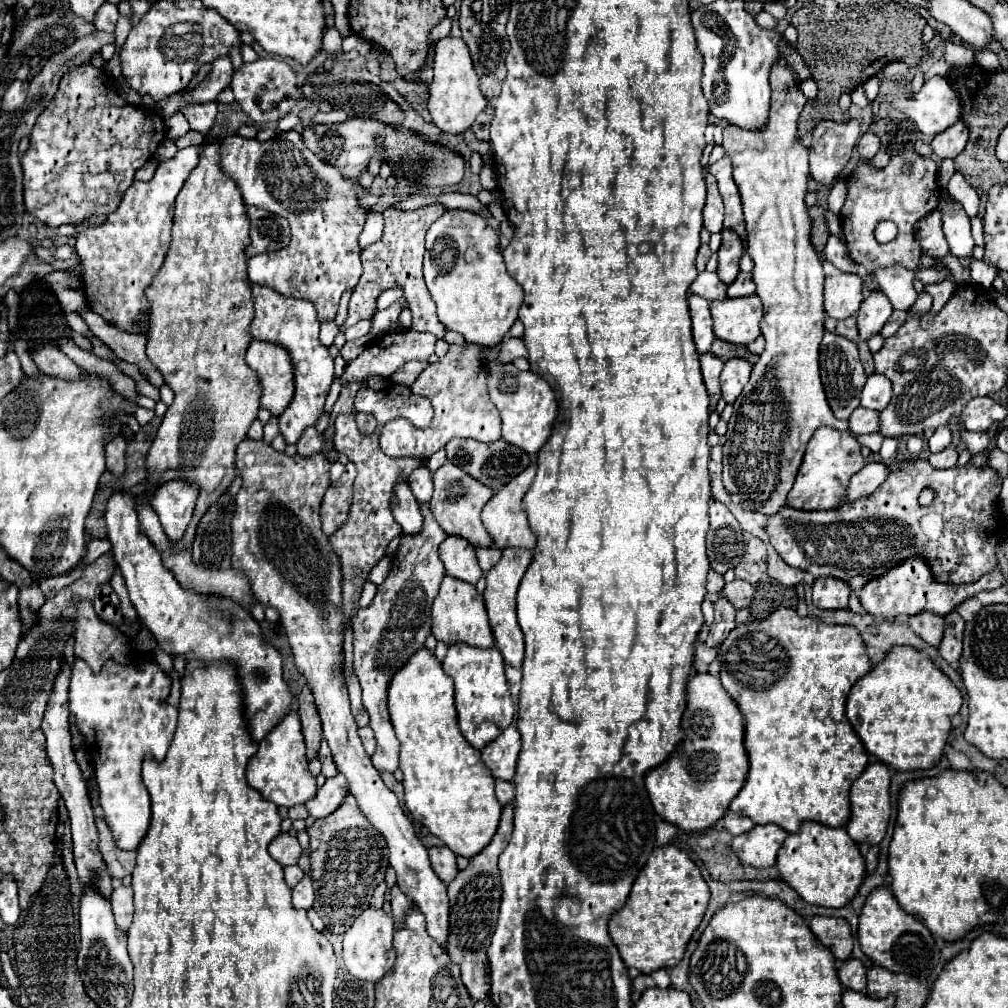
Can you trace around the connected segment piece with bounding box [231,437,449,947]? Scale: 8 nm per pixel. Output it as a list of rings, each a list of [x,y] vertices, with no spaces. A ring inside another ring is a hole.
[[[243,439],[237,447],[237,469],[243,479],[243,487],[235,497],[235,511],[231,519],[231,563],[235,571],[245,573],[251,593],[263,607],[273,607],[279,611],[281,625],[285,627],[285,635],[289,639],[295,667],[299,673],[307,679],[309,689],[315,697],[315,707],[321,717],[323,725],[323,737],[327,739],[331,747],[333,761],[339,769],[339,773],[345,775],[349,793],[357,799],[359,811],[365,815],[365,819],[383,835],[389,847],[389,865],[397,873],[397,885],[399,889],[415,903],[415,907],[425,915],[427,919],[427,933],[445,947],[447,929],[449,929],[449,901],[447,901],[447,887],[445,883],[435,875],[431,861],[427,857],[425,845],[417,839],[411,821],[405,817],[395,793],[387,789],[383,783],[379,771],[371,765],[371,757],[365,753],[363,743],[357,735],[357,723],[351,715],[349,707],[349,695],[347,687],[337,679],[337,667],[341,667],[341,615],[337,615],[337,603],[341,603],[341,569],[337,563],[337,555],[333,555],[333,549],[327,545],[327,535],[321,531],[319,521],[319,507],[321,499],[329,487],[329,461],[323,453],[315,453],[311,457],[303,457],[299,453],[287,455],[273,449],[267,441],[255,441],[255,439]]]

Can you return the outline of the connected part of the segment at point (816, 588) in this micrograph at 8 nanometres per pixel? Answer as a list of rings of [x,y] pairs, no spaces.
[[[821,577],[813,585],[813,605],[819,609],[845,609],[851,589],[843,579]]]

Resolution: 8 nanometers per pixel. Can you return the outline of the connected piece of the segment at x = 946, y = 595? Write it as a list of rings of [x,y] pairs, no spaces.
[[[915,555],[911,559],[901,561],[899,565],[891,567],[889,571],[885,571],[883,575],[871,579],[859,593],[861,605],[863,609],[873,615],[873,617],[883,617],[883,619],[893,619],[895,615],[917,615],[919,611],[931,611],[935,615],[945,617],[947,613],[951,613],[953,609],[957,609],[965,599],[977,595],[979,591],[993,591],[997,587],[1003,585],[1003,573],[997,566],[991,573],[983,575],[977,583],[971,585],[954,585],[952,583],[941,583],[933,577],[933,571],[929,567],[929,563],[921,557]]]

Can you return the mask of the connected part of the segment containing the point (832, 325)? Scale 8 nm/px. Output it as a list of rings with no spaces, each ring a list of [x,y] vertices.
[[[827,317],[825,319],[825,329],[831,331],[831,333],[835,333],[835,335],[847,337],[851,341],[857,341],[859,339],[855,317],[849,317],[849,319],[831,319],[831,317]]]

